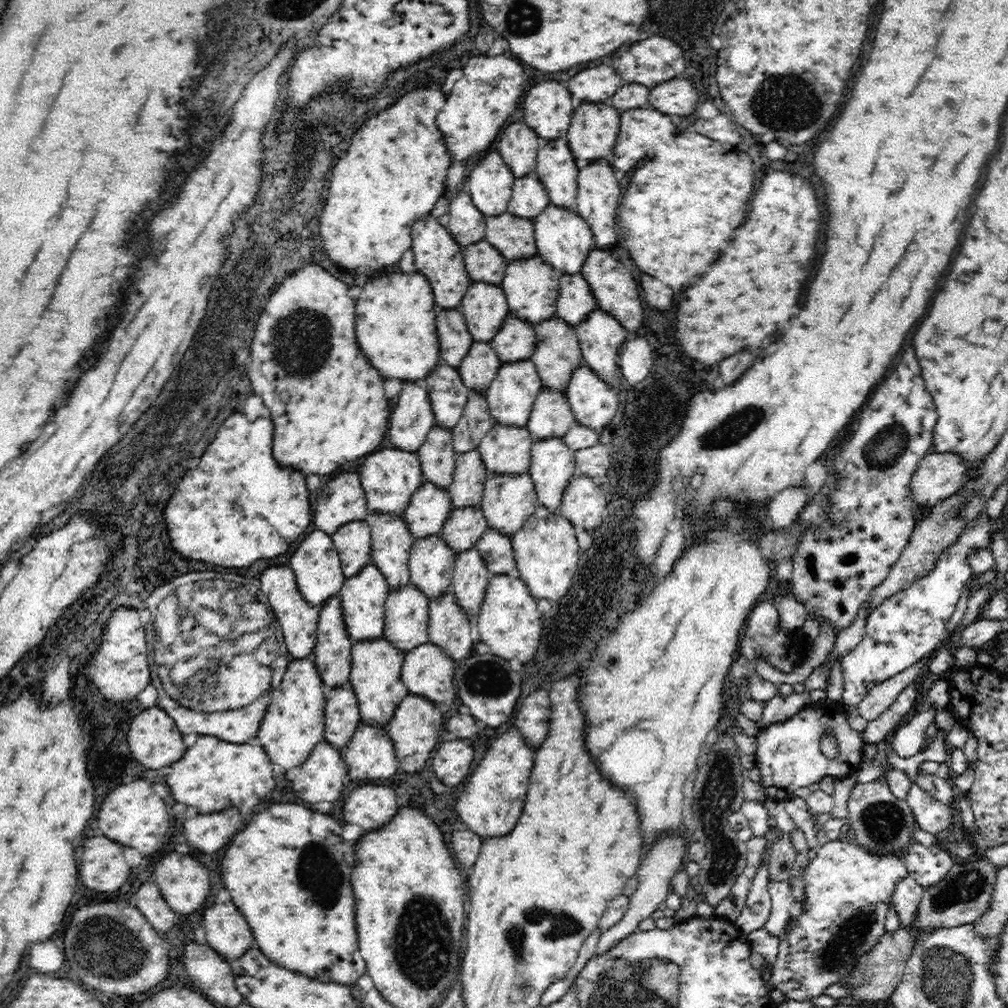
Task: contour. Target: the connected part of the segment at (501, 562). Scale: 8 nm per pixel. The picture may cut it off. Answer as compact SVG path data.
M488 527L475 544L490 574L511 574L516 571L516 555L511 535Z

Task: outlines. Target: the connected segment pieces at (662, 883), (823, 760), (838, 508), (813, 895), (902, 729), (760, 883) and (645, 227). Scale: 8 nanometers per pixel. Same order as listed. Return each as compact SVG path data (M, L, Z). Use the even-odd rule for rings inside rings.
M668 834L668 836L660 838L659 842L644 855L637 872L638 888L636 892L629 897L629 908L619 924L616 924L610 931L601 933L596 953L601 953L603 950L610 948L614 943L622 940L625 936L637 931L639 923L646 918L650 918L652 912L659 909L659 904L669 895L668 886L671 885L670 882L672 878L674 878L676 872L682 868L682 865L686 861L686 848L688 843L686 837Z
M821 700L805 706L796 716L770 724L756 735L757 753L755 766L762 775L761 786L765 796L772 800L786 802L794 796L798 788L804 788L820 782L823 776L843 779L861 769L862 745L859 732L848 725L844 717L843 705L839 702ZM831 736L838 747L838 752L828 758L822 751L822 738Z
M908 348L904 350L898 370L894 368L894 372L872 394L866 410L862 412L862 426L854 432L846 454L836 460L833 466L840 482L838 490L830 496L832 508L828 511L832 517L832 526L824 530L806 530L794 556L788 586L791 588L791 596L810 611L812 619L820 615L826 622L832 623L836 631L842 632L854 620L870 592L882 584L886 573L898 562L918 521L914 517L914 508L909 497L911 492L907 486L911 474L931 447L936 421L935 404L930 391L926 389L918 354L914 348Z
M851 840L829 841L818 847L812 855L812 860L803 870L803 901L793 912L789 923L789 932L779 939L776 962L768 982L777 990L776 998L780 1001L796 1000L810 1002L816 996L826 995L826 990L834 984L842 985L848 982L860 958L870 952L882 936L887 933L885 925L888 910L892 902L893 892L897 882L907 875L903 857L878 858L864 849L852 844Z
M931 704L924 712L900 726L891 736L894 752L900 758L910 758L918 754L922 746L922 737L925 735L924 730L934 722L934 718L941 711Z
M762 862L758 866L750 888L748 896L741 914L734 922L735 926L744 935L748 935L754 930L762 929L767 922L771 911L771 894L769 893L769 864Z
M700 134L674 136L656 150L654 158L634 172L618 208L618 226L626 234L626 248L642 272L656 276L672 288L680 288L684 284L688 286L694 284L694 280L698 280L698 276L702 276L702 272L714 264L718 250L730 242L734 230L746 218L752 192L752 156L738 150L736 146L728 148L722 142Z

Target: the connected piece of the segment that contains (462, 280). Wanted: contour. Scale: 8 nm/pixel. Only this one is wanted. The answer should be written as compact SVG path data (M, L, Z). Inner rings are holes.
M428 213L411 225L411 235L415 267L428 277L434 291L436 308L457 309L469 286L473 283L470 273L466 271L463 246L458 244L454 235L450 233L450 229L442 225L438 217L432 213Z

